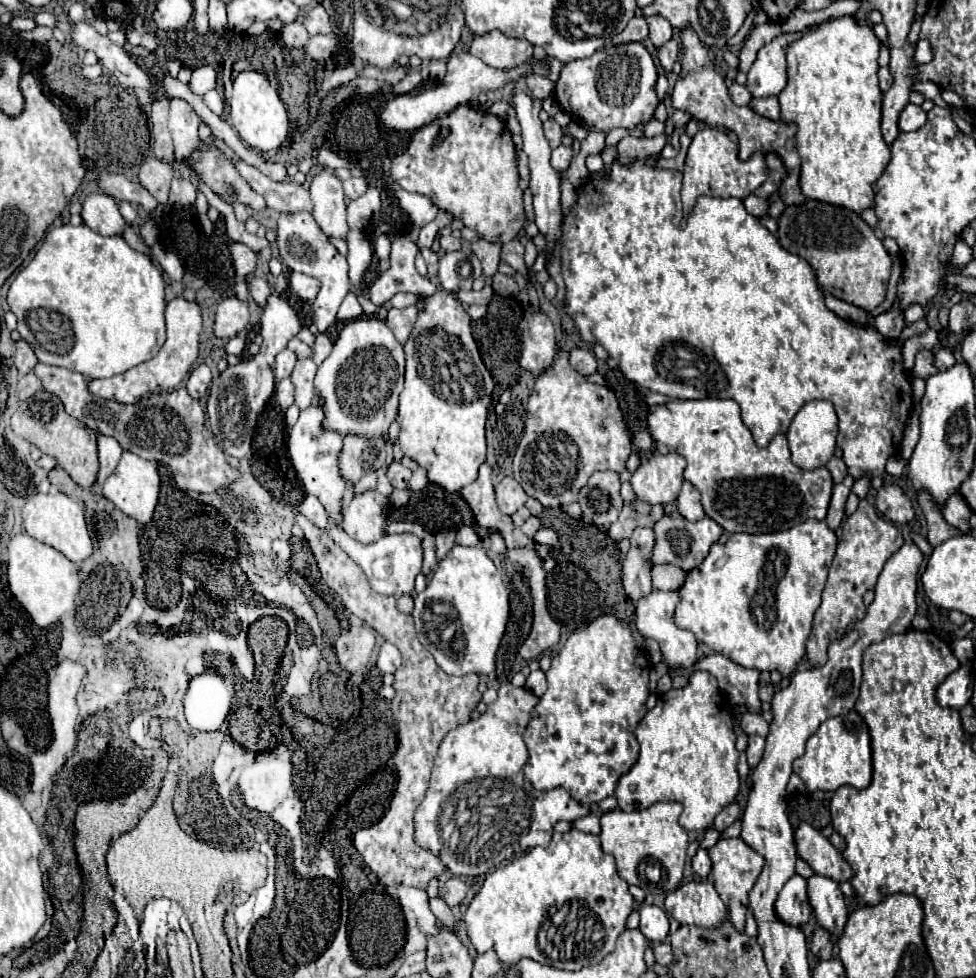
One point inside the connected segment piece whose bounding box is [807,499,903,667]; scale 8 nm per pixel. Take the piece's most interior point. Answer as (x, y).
(867, 540)

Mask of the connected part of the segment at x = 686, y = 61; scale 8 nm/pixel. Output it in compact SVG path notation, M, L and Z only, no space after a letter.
M683 29L681 31L683 37L683 51L679 51L679 59L681 59L681 75L671 91L671 105L675 109L687 111L691 117L707 123L707 125L723 125L729 131L735 131L739 137L739 159L749 159L755 151L775 151L785 167L789 169L789 177L785 179L785 183L781 183L781 197L787 205L791 203L801 203L805 197L799 189L799 155L795 149L795 133L797 133L797 125L795 123L785 123L785 121L771 121L759 113L755 113L751 107L739 107L731 101L729 91L725 87L725 81L721 75L717 75L717 71L713 69L713 63L707 55L707 49L703 47L703 43L699 41L699 37L695 35L695 31L691 29Z

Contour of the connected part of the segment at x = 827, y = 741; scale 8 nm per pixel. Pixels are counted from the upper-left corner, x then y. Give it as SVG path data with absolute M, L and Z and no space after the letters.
M857 711L845 717L827 719L815 735L809 737L805 755L793 763L793 773L797 773L809 791L835 791L843 785L855 789L865 789L871 783L873 761L871 761L871 735L869 727Z

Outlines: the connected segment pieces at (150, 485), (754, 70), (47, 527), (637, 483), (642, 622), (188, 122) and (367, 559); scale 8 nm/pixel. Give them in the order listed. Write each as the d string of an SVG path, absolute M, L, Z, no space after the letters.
M125 451L121 455L121 461L117 465L117 469L107 477L105 485L103 485L103 495L115 503L125 515L137 519L139 523L149 523L159 499L159 491L161 491L161 479L159 479L159 471L157 471L157 463L155 461L147 461L141 459L139 455Z
M783 33L759 49L755 63L747 73L747 89L753 97L779 95L783 91L783 87L787 85L785 51L793 39L795 35Z
M61 491L29 495L29 499L27 499L25 507L23 507L23 525L25 525L25 531L33 539L55 547L57 551L61 551L73 563L81 563L93 553L91 537L89 537L85 515L83 515L83 505L69 499Z
M655 453L647 461L641 461L631 475L631 485L637 499L645 503L667 505L677 499L683 483L685 459L679 453Z
M653 589L649 595L641 597L637 601L637 613L635 613L635 625L637 625L637 631L641 635L649 635L651 639L659 641L661 645L661 651L663 651L663 659L669 663L669 667L685 667L689 669L691 663L697 659L697 641L695 641L695 635L687 629L679 629L675 625L675 619L673 619L673 613L675 613L675 607L679 603L679 589L673 589L673 591L659 591L659 589Z
M171 99L169 105L169 131L175 143L175 161L183 163L191 155L191 151L195 151L199 117L183 99Z
M331 525L327 531L343 547L343 551L347 551L347 555L365 571L371 587L377 593L401 597L401 595L407 595L413 591L415 577L421 573L421 563L423 563L423 545L417 535L413 535L413 533L383 535L379 541L375 541L371 545L361 545L361 543L353 541L345 531L341 531L341 527Z

